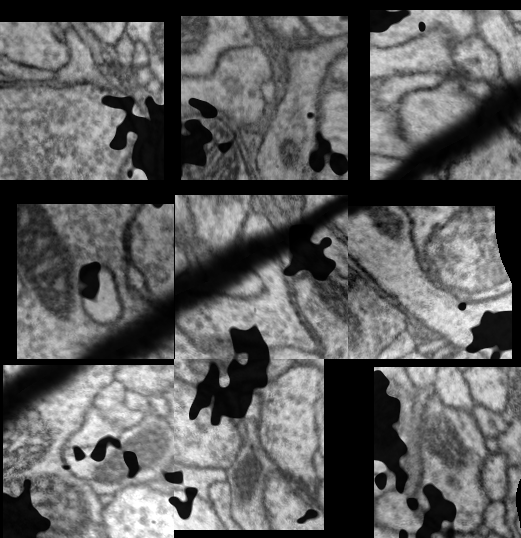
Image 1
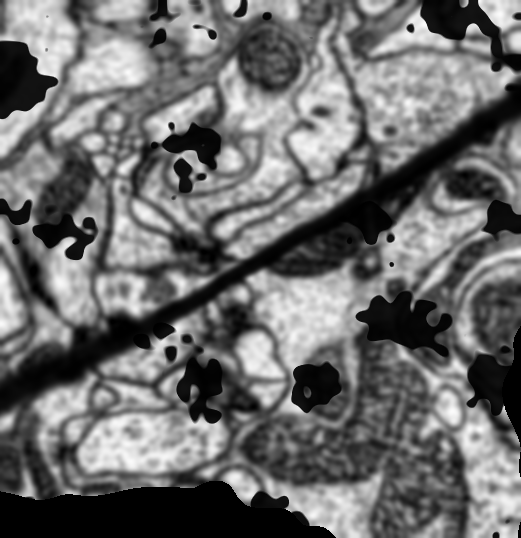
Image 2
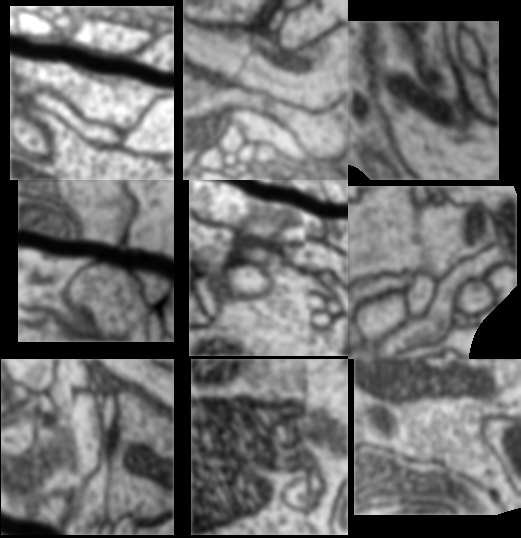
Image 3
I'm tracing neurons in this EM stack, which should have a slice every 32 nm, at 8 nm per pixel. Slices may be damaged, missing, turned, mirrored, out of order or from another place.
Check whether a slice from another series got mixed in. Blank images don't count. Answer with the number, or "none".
none

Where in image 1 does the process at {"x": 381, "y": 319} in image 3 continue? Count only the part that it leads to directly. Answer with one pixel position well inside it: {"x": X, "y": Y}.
{"x": 343, "y": 129}

